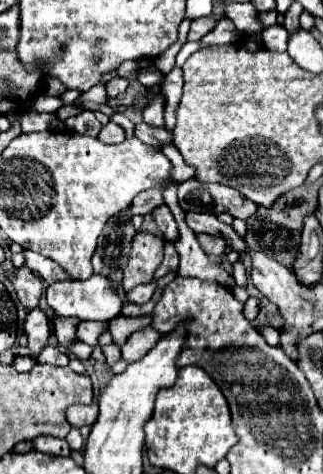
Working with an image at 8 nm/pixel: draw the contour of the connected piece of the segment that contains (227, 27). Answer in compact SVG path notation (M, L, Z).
M222 18L222 20L216 24L216 28L202 38L202 42L204 42L204 44L228 44L228 42L234 42L236 38L238 38L238 30L236 30L236 26L232 24L232 20Z

